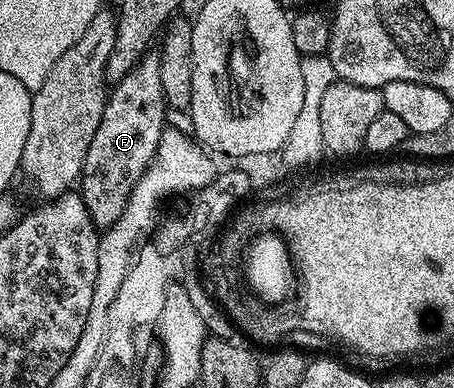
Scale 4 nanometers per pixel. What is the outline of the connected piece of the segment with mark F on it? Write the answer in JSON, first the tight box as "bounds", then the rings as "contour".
{"bounds":[79,71,167,230],"contour":[[[132,71],[108,90],[101,122],[87,147],[79,178],[81,198],[98,230],[108,229],[119,219],[137,180],[156,156],[161,133],[167,128],[166,110],[155,71]]]}

